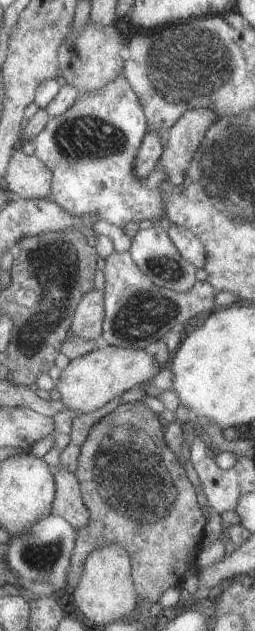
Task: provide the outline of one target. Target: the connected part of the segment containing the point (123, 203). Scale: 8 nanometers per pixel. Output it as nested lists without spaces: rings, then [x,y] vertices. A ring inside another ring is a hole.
[[[119,73],[111,83],[103,85],[99,91],[81,92],[72,107],[58,117],[50,118],[45,129],[35,139],[31,139],[35,146],[35,157],[53,173],[50,199],[75,217],[93,215],[98,220],[107,221],[117,227],[125,227],[131,221],[151,219],[165,224],[159,187],[166,185],[167,171],[155,167],[147,179],[135,177],[135,159],[147,131],[144,108],[139,103],[138,96],[131,91],[124,73]]]

